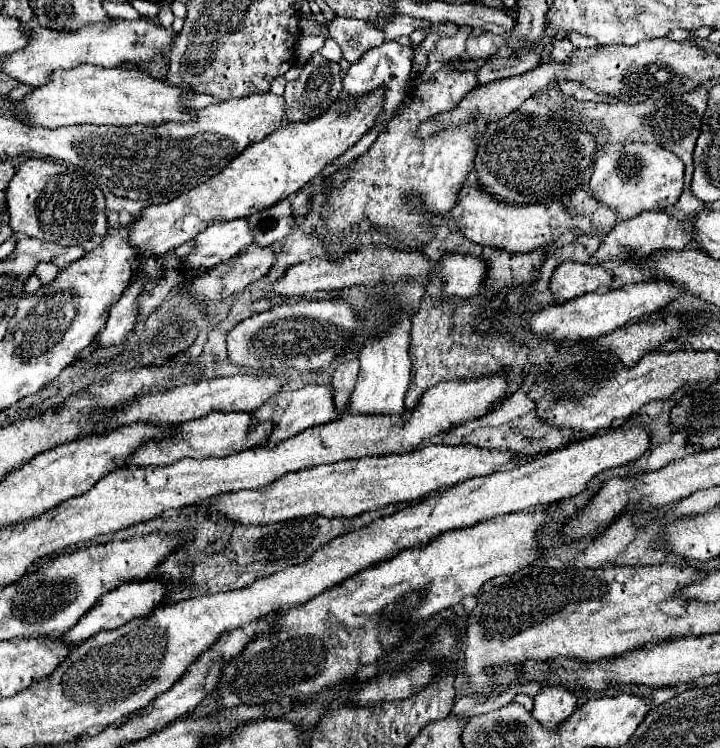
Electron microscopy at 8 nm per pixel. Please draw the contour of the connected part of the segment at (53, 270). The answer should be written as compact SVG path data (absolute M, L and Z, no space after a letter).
M38 263L38 267L36 267L36 271L34 271L34 275L38 275L38 279L42 281L42 285L48 285L50 281L54 281L56 279L56 275L58 275L58 267L54 267L52 263Z

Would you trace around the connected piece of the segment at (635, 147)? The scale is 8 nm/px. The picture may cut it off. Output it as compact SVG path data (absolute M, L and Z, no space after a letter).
M628 143L618 151L604 151L596 159L594 173L588 183L592 197L596 201L608 205L618 215L618 221L626 221L630 217L636 217L642 211L672 207L678 201L678 197L682 195L682 185L684 185L684 163L674 153L666 151L660 145L652 145L652 143Z

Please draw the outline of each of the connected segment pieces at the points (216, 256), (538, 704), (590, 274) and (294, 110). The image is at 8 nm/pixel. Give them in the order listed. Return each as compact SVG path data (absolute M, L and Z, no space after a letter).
M234 219L210 225L206 231L198 233L194 241L194 251L190 251L184 263L194 269L214 269L218 263L232 259L254 243L254 233L246 219Z
M542 687L534 697L532 715L542 723L542 727L554 731L564 719L568 719L576 709L576 697L566 687Z
M562 263L552 275L550 291L558 301L570 301L586 293L608 291L612 279L612 273L598 263Z
M314 51L312 57L302 67L300 77L296 81L286 83L286 91L284 91L284 99L286 99L284 123L298 123L298 121L310 121L314 117L320 117L338 99L340 91L342 91L340 65L334 63L334 61L324 59L318 51Z

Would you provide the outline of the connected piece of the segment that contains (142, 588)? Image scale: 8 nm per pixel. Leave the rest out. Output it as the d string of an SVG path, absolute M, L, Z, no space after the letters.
M142 581L142 583L126 583L124 587L118 587L114 591L108 591L106 595L102 595L102 599L98 599L98 603L86 613L82 615L82 619L62 635L62 641L66 645L78 645L82 641L86 641L88 637L92 637L94 633L100 631L110 631L110 629L118 629L124 623L128 623L134 617L146 617L154 607L158 607L162 603L162 597L166 595L166 587L162 587L160 581Z

